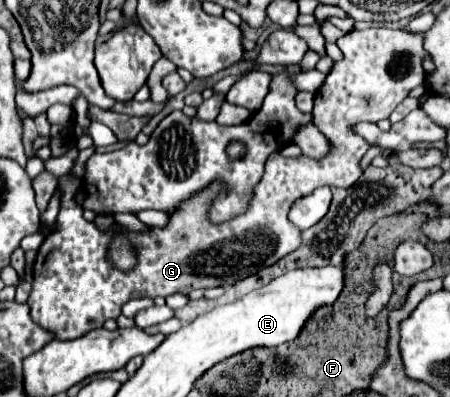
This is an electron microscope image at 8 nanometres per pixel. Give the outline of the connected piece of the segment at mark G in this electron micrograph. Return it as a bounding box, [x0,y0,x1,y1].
[28,26,430,340]

